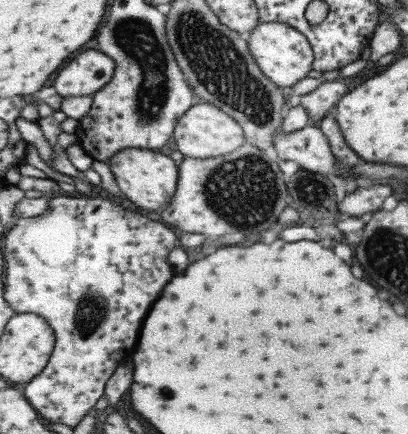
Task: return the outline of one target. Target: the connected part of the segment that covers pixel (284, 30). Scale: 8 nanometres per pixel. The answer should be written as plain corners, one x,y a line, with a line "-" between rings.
263,22
250,34
250,49
263,73
283,88
295,86
314,69
315,53
310,39
283,22

